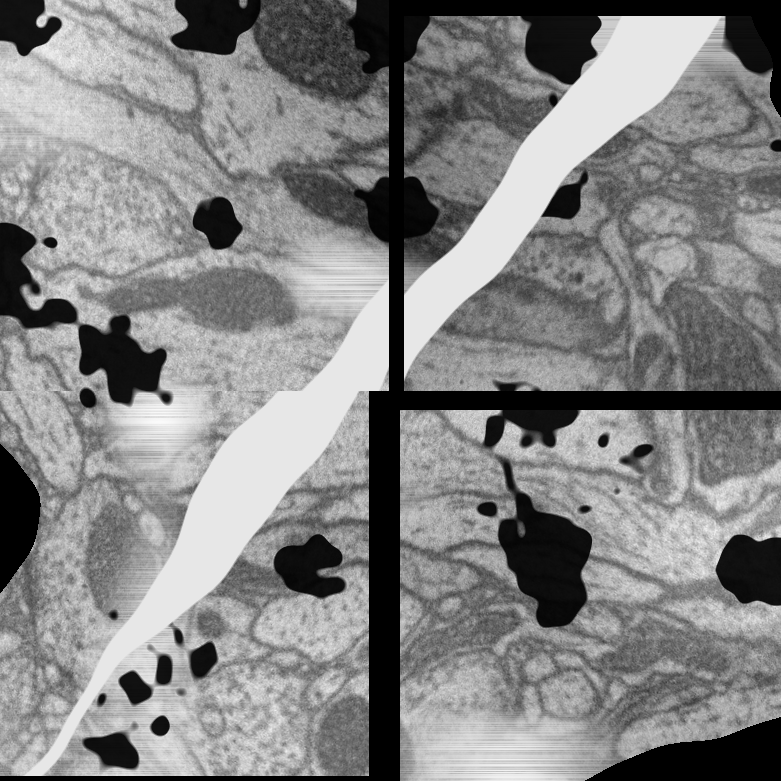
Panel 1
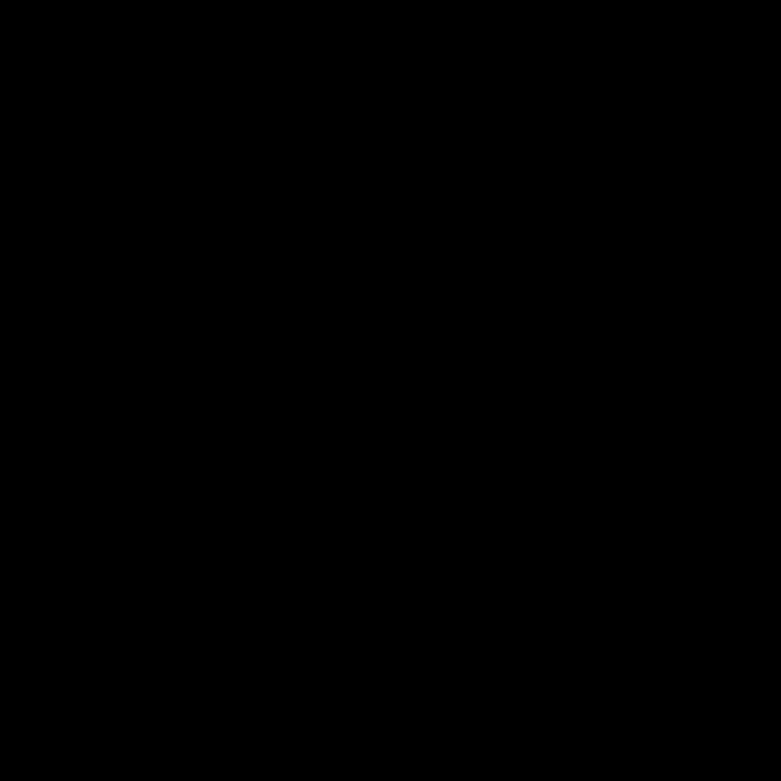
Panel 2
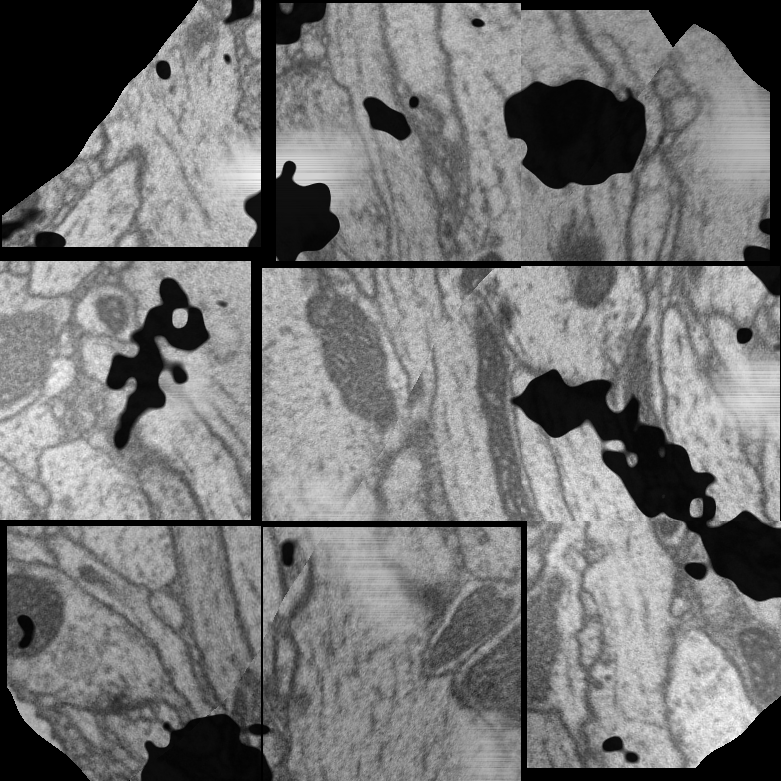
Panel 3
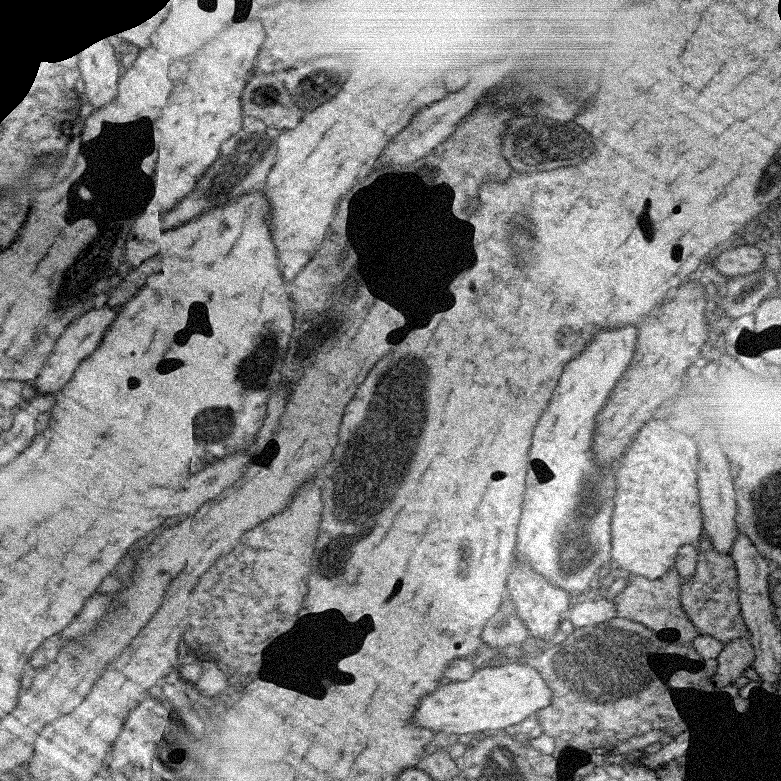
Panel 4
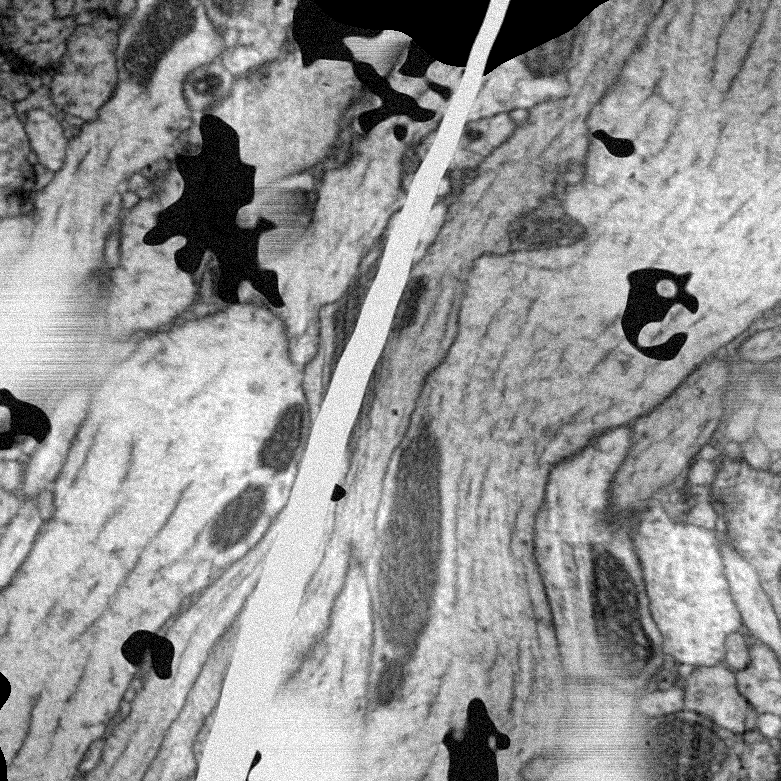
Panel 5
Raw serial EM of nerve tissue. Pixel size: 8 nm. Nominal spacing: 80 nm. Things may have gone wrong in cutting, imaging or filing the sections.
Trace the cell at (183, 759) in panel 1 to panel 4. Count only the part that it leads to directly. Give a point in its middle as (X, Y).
(739, 656)

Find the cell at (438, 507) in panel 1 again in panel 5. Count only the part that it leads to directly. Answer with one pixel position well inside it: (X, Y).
(608, 633)

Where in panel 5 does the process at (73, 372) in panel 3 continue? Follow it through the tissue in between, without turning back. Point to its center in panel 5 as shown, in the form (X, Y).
(658, 704)

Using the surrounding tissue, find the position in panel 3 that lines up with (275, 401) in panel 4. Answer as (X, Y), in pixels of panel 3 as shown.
(477, 306)

